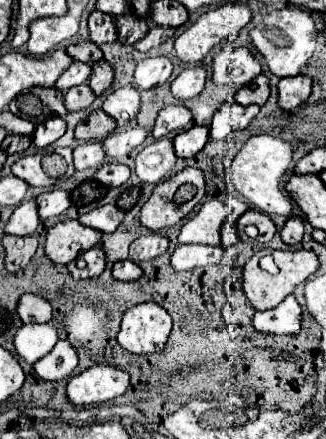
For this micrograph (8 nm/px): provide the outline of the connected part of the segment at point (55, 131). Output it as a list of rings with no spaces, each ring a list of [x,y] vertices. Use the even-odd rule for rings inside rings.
[[[50,116],[48,120],[40,122],[32,134],[32,142],[38,148],[46,148],[48,144],[56,142],[66,132],[66,122],[58,116]]]

